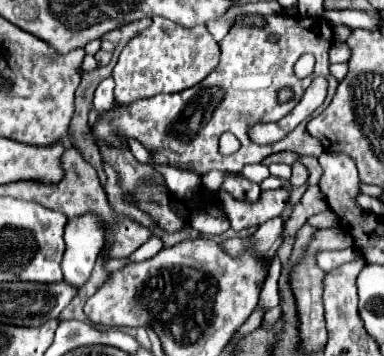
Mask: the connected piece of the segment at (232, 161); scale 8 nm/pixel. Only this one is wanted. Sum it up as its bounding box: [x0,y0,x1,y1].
[90,16,338,176]

